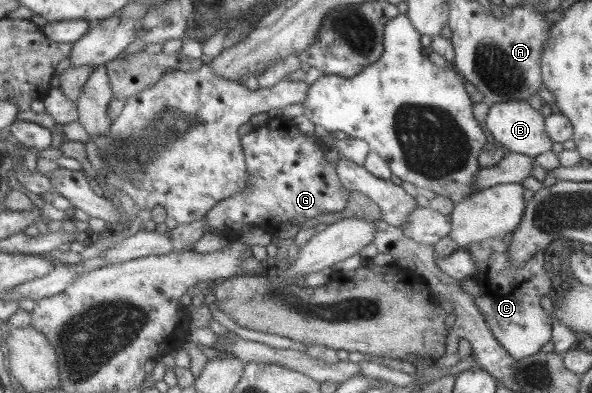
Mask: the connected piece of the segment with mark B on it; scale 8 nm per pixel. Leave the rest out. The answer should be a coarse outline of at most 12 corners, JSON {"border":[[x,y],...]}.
{"border":[[527,101],[493,103],[486,129],[513,153],[551,151],[544,117]]}

